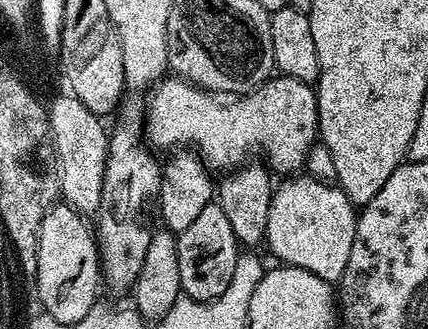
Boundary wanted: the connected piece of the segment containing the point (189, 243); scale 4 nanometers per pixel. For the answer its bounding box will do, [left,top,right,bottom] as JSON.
[177,203,239,300]

